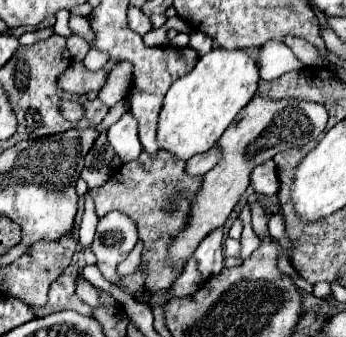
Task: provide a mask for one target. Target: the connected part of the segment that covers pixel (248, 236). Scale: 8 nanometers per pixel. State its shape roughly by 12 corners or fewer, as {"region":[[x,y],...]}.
{"region":[[243,208],[239,258],[244,260],[261,244],[251,225],[251,212]]}

